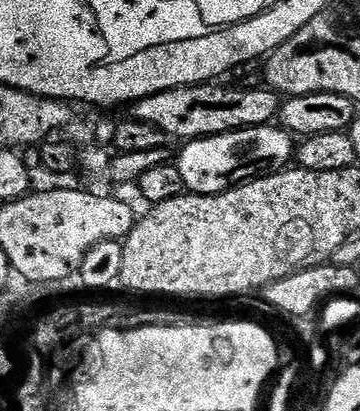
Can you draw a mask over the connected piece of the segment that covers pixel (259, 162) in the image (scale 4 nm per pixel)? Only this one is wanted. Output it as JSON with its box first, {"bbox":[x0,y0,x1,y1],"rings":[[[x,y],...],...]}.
{"bbox":[174,124,294,194],"rings":[[[276,124],[247,126],[244,130],[231,130],[209,138],[185,141],[180,159],[174,165],[180,170],[185,191],[193,194],[221,194],[242,182],[271,174],[287,167],[294,158],[293,135]]]}

